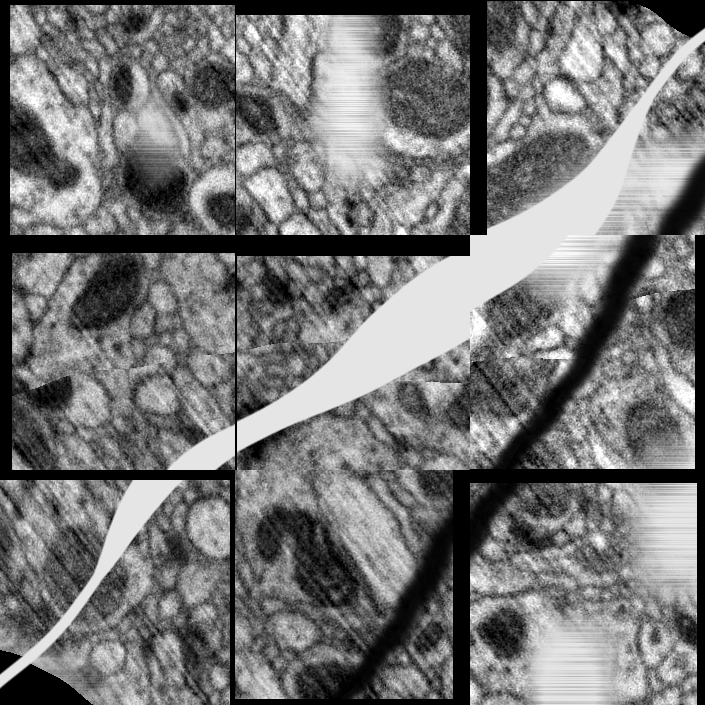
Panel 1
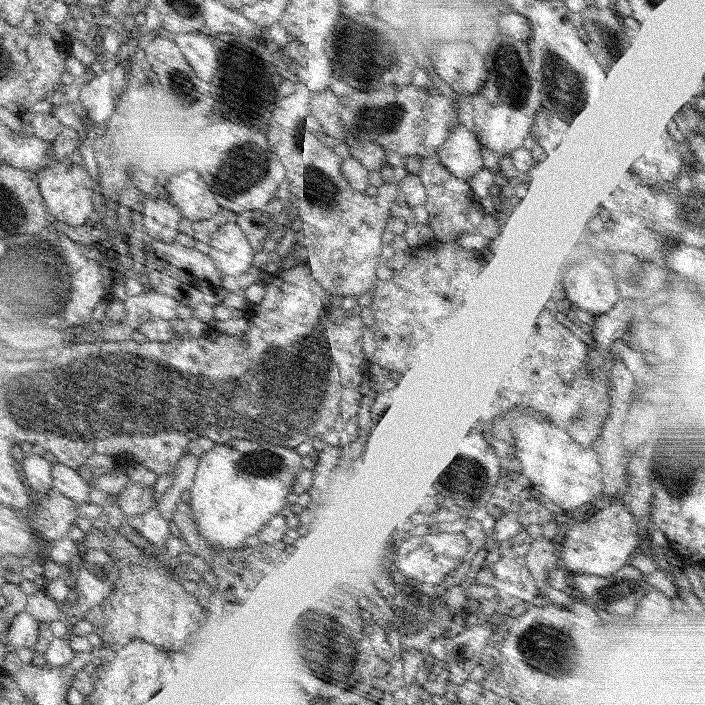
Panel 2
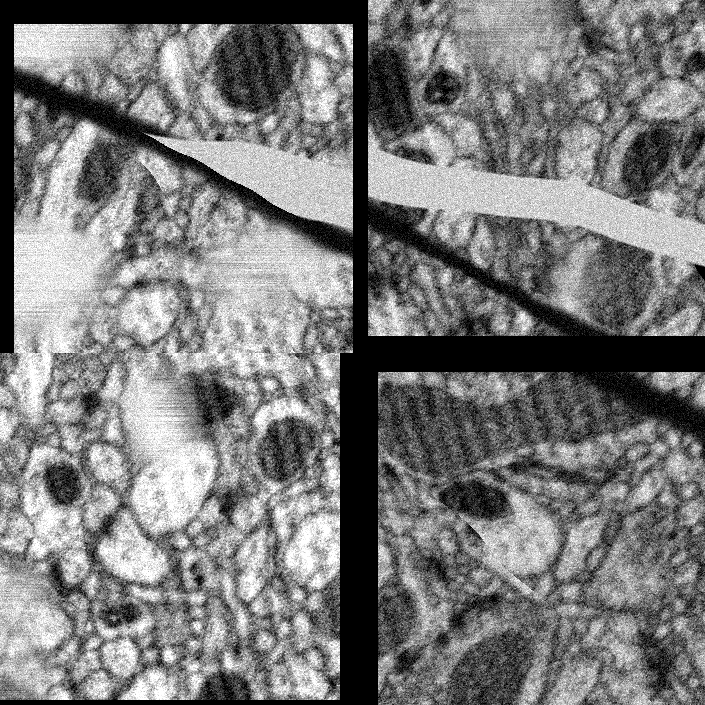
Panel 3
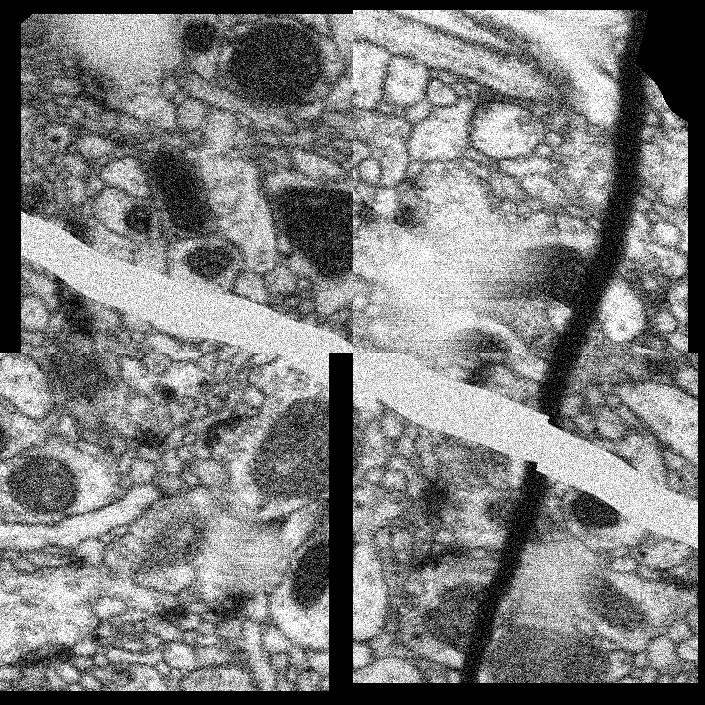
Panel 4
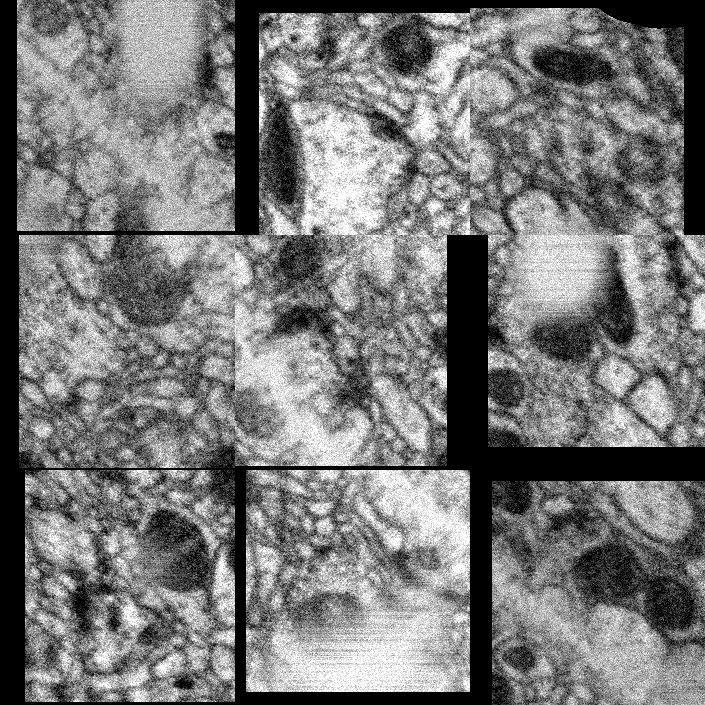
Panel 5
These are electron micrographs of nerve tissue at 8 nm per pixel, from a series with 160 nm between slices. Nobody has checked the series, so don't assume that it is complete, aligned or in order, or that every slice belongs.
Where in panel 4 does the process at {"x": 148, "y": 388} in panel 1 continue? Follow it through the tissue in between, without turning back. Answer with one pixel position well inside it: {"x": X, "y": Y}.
{"x": 360, "y": 81}

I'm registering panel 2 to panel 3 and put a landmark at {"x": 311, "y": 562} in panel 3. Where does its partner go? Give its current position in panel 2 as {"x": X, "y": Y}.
{"x": 448, "y": 566}

